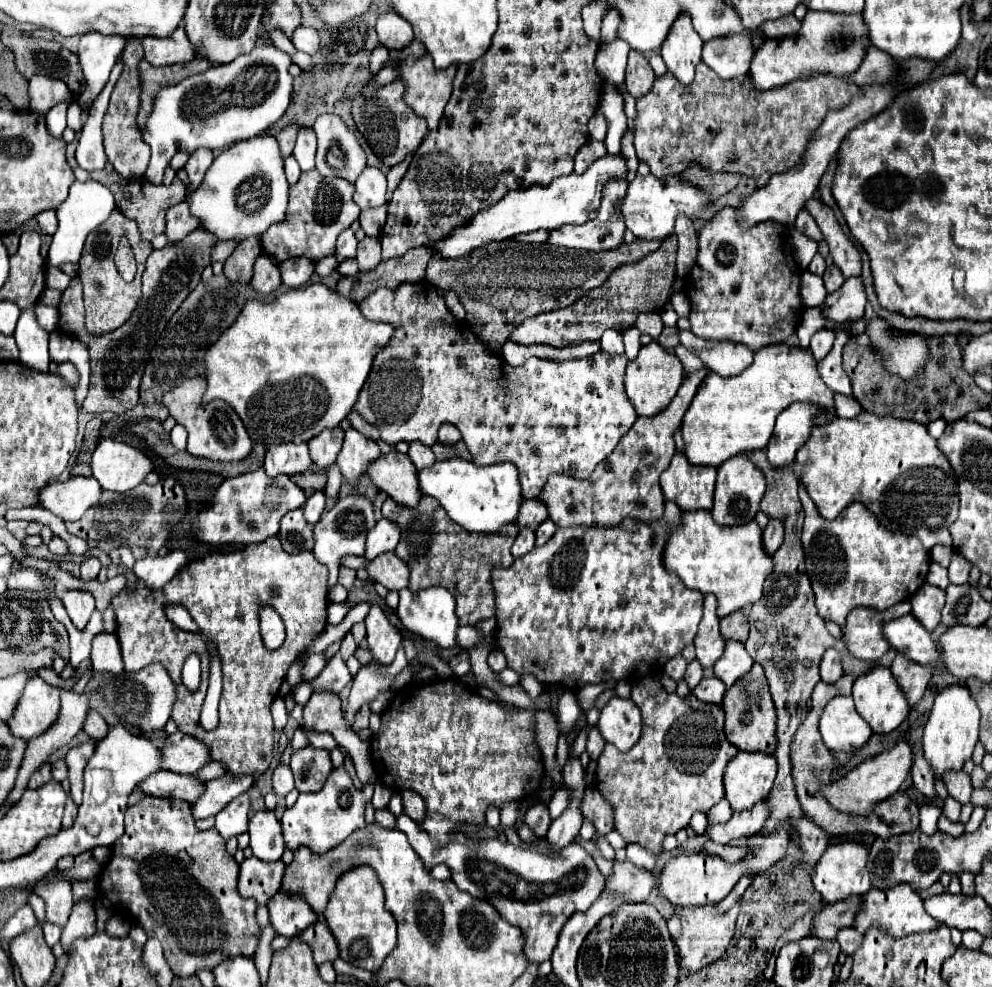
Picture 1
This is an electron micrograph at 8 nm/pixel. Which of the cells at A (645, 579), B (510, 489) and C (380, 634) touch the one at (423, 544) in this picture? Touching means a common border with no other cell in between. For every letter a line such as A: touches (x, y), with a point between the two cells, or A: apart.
A: touches (492, 584)
B: touches (461, 525)
C: apart

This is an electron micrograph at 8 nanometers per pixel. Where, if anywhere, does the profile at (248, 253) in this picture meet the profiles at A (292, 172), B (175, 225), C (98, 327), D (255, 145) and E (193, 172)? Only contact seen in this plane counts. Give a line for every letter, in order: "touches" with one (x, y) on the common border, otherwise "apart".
A: apart
B: apart
C: apart
D: touches (248, 237)
E: apart

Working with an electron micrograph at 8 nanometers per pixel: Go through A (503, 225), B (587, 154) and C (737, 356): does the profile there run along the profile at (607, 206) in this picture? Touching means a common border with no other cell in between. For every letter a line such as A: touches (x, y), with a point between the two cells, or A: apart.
A: touches (604, 190)
B: apart
C: apart

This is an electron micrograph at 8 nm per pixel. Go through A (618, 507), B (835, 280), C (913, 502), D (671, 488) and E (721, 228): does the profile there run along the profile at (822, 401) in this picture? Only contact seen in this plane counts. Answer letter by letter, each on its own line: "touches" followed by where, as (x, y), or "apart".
A: touches (692, 399)
B: apart
C: touches (828, 423)
D: touches (697, 464)
E: touches (769, 345)

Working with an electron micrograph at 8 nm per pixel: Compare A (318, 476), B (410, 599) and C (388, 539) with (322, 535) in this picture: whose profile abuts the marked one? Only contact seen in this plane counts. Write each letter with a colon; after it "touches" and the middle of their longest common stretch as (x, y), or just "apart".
A: apart
B: apart
C: touches (367, 536)

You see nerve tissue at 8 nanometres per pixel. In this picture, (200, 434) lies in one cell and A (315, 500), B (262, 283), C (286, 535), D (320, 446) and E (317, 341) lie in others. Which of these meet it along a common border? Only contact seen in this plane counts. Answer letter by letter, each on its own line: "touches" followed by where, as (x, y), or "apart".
A: apart
B: apart
C: apart
D: apart
E: touches (229, 405)

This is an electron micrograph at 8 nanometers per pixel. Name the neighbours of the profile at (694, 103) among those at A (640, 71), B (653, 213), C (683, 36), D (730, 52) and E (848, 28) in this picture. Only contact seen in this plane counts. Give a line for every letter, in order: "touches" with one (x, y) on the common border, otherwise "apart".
A: touches (649, 90)
B: touches (666, 175)
C: touches (679, 81)
D: touches (718, 74)
E: touches (790, 81)

